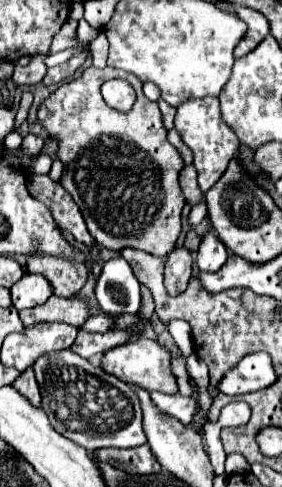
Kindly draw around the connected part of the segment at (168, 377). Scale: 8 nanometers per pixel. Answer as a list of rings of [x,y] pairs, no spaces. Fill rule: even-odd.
[[[138,337],[134,341],[128,341],[120,347],[110,349],[102,357],[100,367],[106,369],[106,373],[126,381],[128,385],[142,387],[146,391],[160,391],[160,393],[176,393],[178,391],[176,377],[172,375],[172,369],[170,369],[170,353],[158,341],[152,341],[152,339]]]

